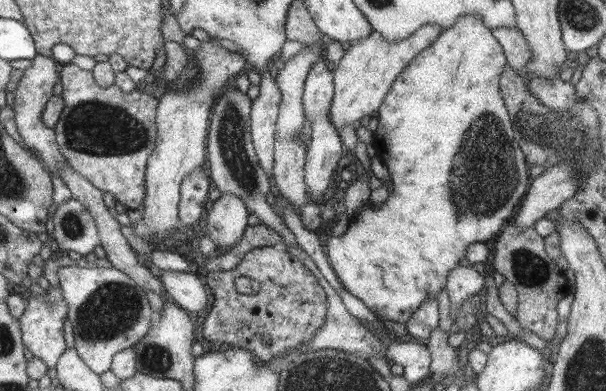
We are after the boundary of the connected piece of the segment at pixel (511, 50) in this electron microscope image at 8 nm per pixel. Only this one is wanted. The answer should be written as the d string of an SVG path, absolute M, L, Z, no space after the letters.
M511 27L493 29L492 34L504 48L507 67L511 67L517 73L525 71L531 63L531 47L527 44L525 36L517 28Z

